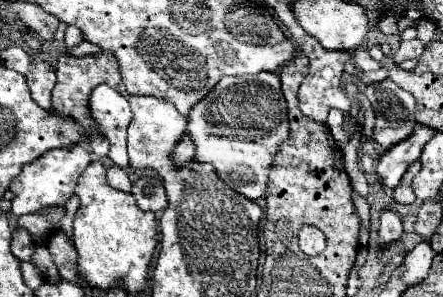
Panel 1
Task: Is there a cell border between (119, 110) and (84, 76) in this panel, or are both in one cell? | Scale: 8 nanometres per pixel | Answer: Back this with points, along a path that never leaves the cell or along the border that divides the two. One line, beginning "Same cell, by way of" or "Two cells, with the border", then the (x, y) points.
Two cells, with the border (100, 130), (92, 118), (91, 108), (89, 107), (91, 93), (98, 86), (102, 85), (115, 88), (118, 92), (124, 93)

